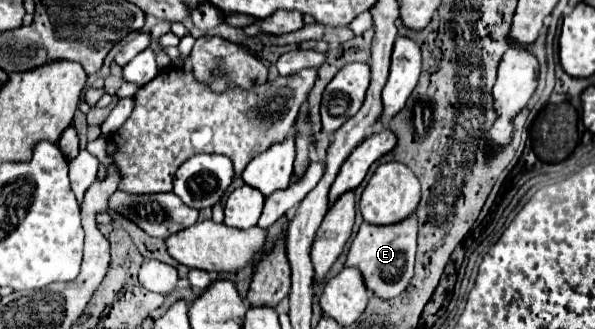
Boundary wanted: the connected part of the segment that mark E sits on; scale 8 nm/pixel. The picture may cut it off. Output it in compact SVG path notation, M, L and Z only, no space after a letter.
M412 215L410 219L404 219L402 223L384 225L384 227L362 223L356 237L352 239L344 267L356 267L362 273L366 289L370 289L382 301L394 299L402 295L412 281L416 233L418 233L416 215Z

